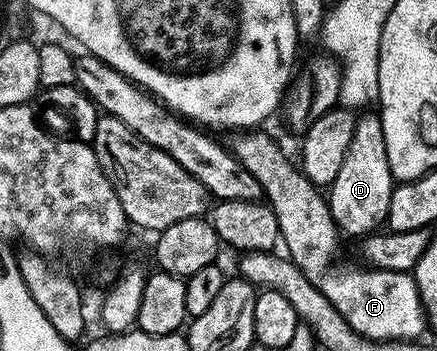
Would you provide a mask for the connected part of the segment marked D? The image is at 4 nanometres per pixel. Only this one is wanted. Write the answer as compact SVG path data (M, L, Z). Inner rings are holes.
M376 114L365 115L353 124L353 139L349 143L347 153L343 157L343 165L339 165L339 173L335 181L327 188L329 212L337 222L338 232L364 237L376 232L377 227L389 217L391 193L395 180L387 165L387 149L383 141L381 120Z

